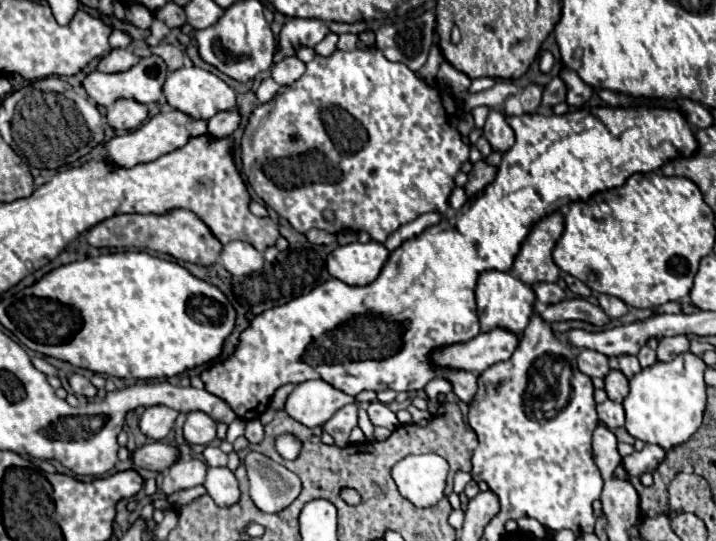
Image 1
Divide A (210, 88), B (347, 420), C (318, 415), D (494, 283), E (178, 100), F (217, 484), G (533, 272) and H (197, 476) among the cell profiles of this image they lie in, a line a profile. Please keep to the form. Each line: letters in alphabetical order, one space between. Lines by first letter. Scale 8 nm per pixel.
A E
B
C
D
F
G
H

